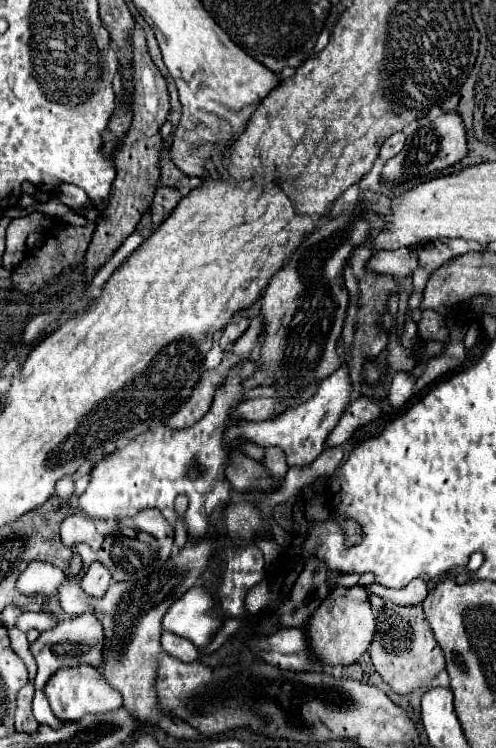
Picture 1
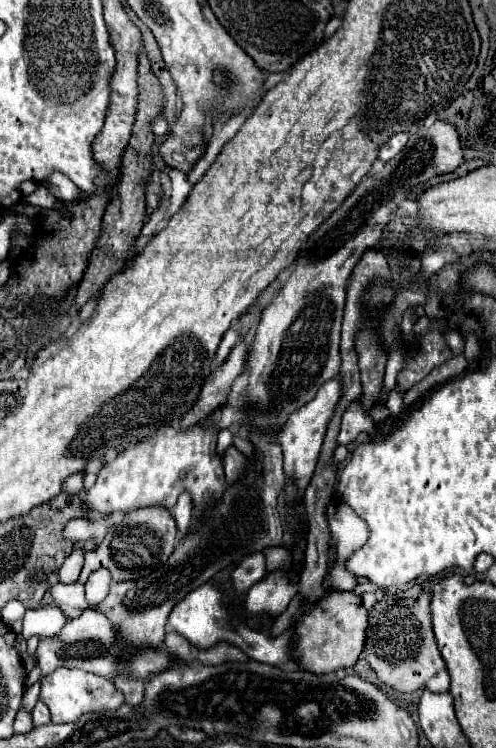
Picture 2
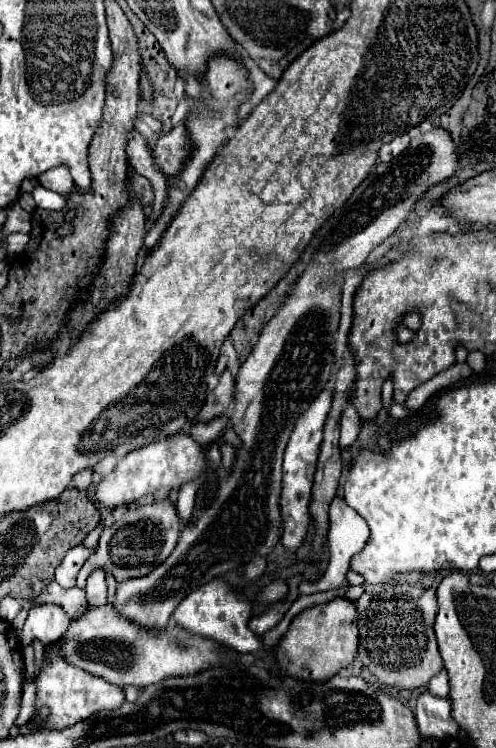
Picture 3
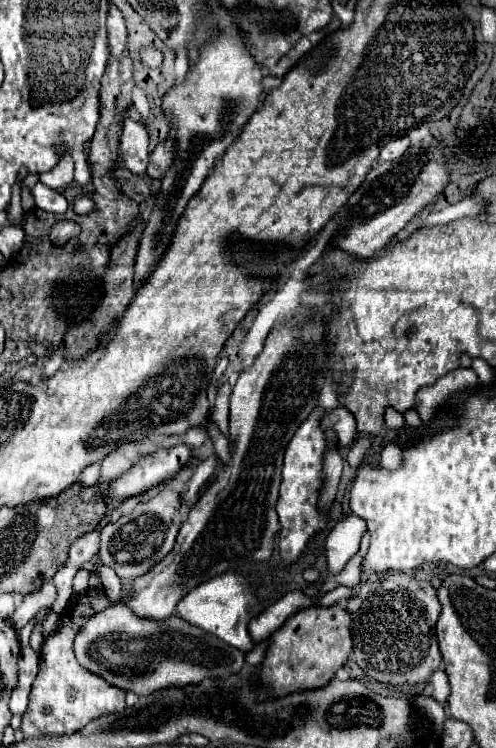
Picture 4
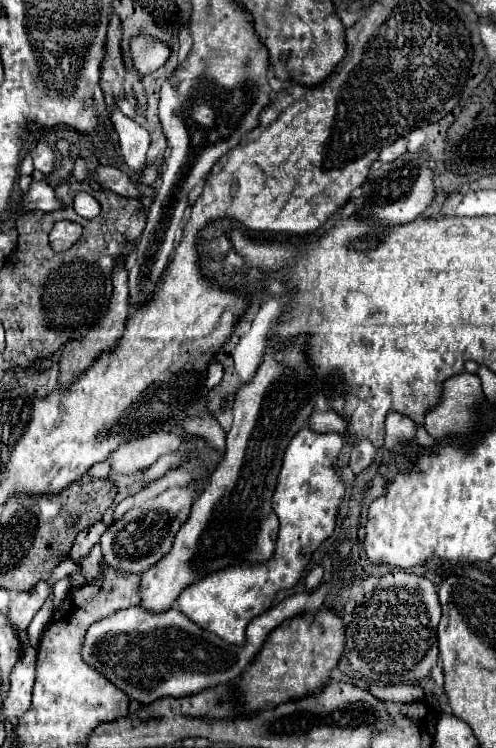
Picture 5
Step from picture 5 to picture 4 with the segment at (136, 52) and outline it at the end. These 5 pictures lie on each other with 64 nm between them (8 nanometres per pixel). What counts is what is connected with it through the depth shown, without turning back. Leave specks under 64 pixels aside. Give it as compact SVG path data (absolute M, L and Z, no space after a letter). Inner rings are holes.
M146 46L140 50L140 56L142 56L142 62L148 66L148 68L156 68L162 64L162 52L158 52L156 48L152 46Z

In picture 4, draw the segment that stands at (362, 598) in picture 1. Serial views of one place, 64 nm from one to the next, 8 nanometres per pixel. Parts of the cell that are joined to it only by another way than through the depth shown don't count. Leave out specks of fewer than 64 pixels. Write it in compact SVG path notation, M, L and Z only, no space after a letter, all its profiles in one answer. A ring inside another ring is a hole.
M340 604L330 608L310 606L296 612L286 624L272 634L272 642L262 662L260 678L268 684L270 696L286 696L286 692L298 692L298 688L322 688L326 686L338 668L342 668L352 652L352 616Z

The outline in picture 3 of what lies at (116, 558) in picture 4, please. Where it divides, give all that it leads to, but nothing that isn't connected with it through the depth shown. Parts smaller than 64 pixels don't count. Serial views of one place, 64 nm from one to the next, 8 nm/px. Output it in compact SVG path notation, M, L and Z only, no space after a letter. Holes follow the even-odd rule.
M156 500L152 504L142 504L136 510L128 510L118 522L102 532L98 550L86 560L80 572L92 574L96 568L102 568L108 570L116 582L150 574L172 554L178 540L178 522L180 518L170 500Z

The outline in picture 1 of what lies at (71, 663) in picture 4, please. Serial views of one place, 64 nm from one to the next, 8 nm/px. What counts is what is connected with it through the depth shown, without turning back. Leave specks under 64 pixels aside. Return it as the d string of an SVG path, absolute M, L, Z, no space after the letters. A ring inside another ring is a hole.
M80 664L80 666L74 666L74 668L60 668L46 682L44 692L48 696L52 712L60 720L74 720L76 722L84 714L112 712L112 710L122 706L122 696L104 680L104 676L98 672L98 668L92 668L90 664Z

